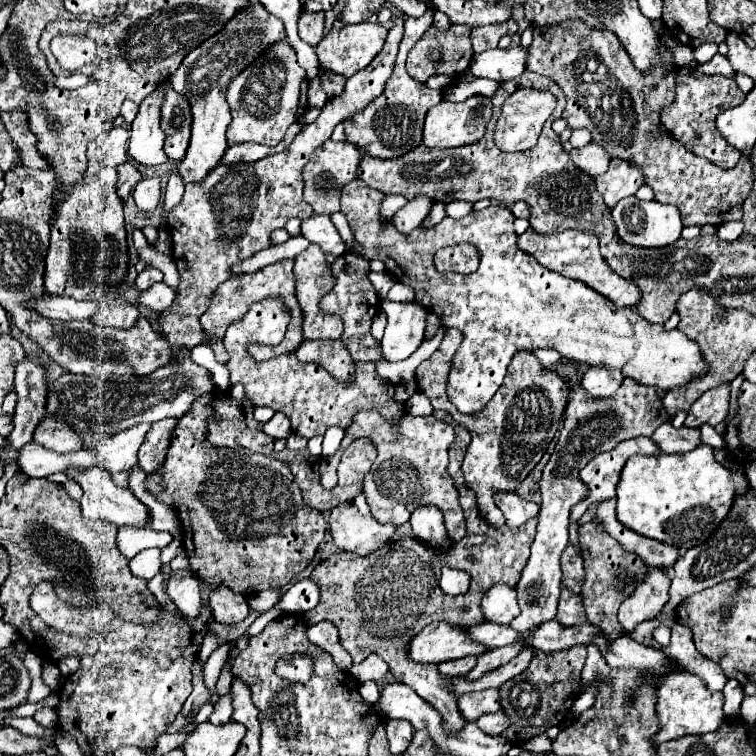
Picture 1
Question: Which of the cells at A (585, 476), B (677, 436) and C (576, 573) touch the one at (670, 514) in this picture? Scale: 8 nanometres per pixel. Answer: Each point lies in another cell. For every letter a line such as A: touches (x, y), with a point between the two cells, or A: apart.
A: touches (623, 465)
B: touches (680, 453)
C: apart

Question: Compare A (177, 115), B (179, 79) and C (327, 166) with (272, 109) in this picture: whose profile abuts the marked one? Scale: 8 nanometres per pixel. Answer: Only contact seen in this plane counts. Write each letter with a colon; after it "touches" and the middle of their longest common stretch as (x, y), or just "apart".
A: apart
B: touches (233, 79)
C: apart

